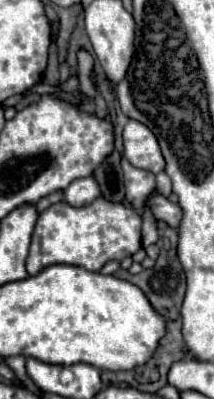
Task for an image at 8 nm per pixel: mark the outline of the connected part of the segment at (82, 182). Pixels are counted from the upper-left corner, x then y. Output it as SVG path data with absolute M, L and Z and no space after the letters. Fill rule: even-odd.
M94 177L76 179L72 181L72 185L68 185L68 189L64 189L64 201L74 207L90 205L98 195L100 195L100 185Z

